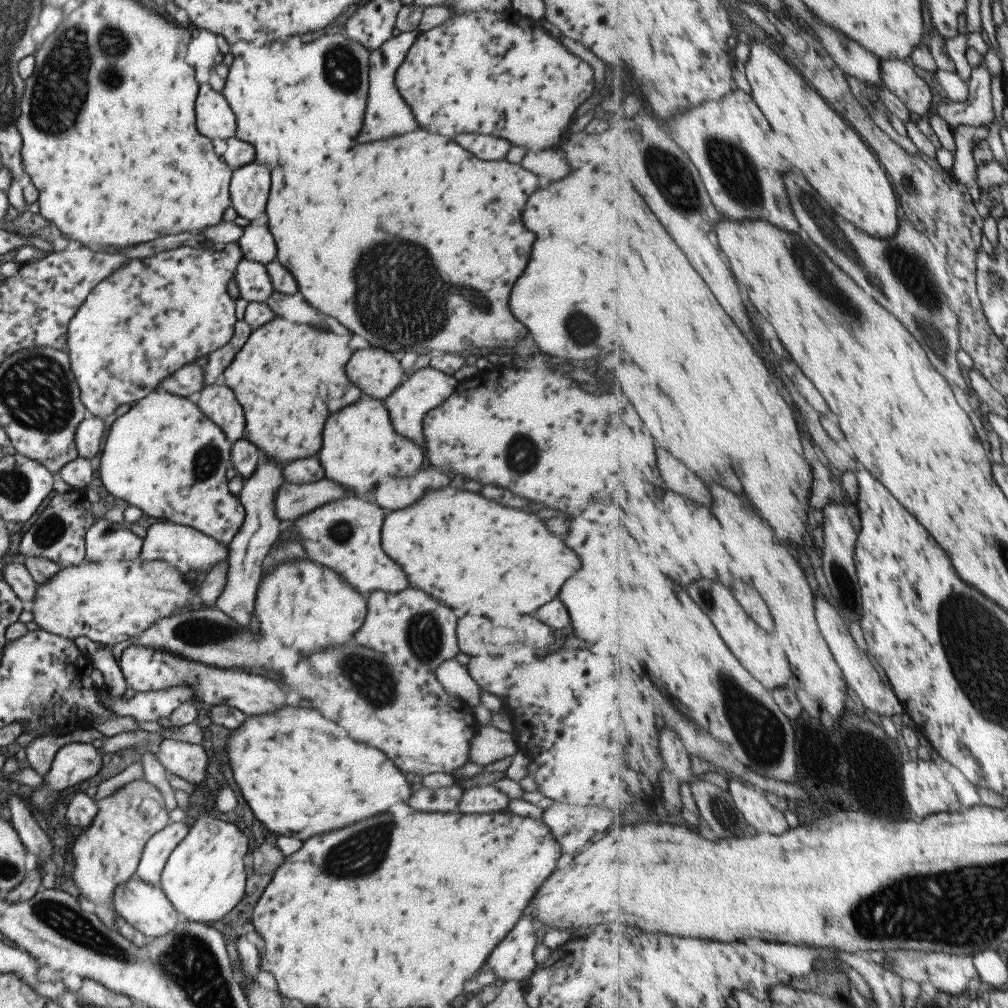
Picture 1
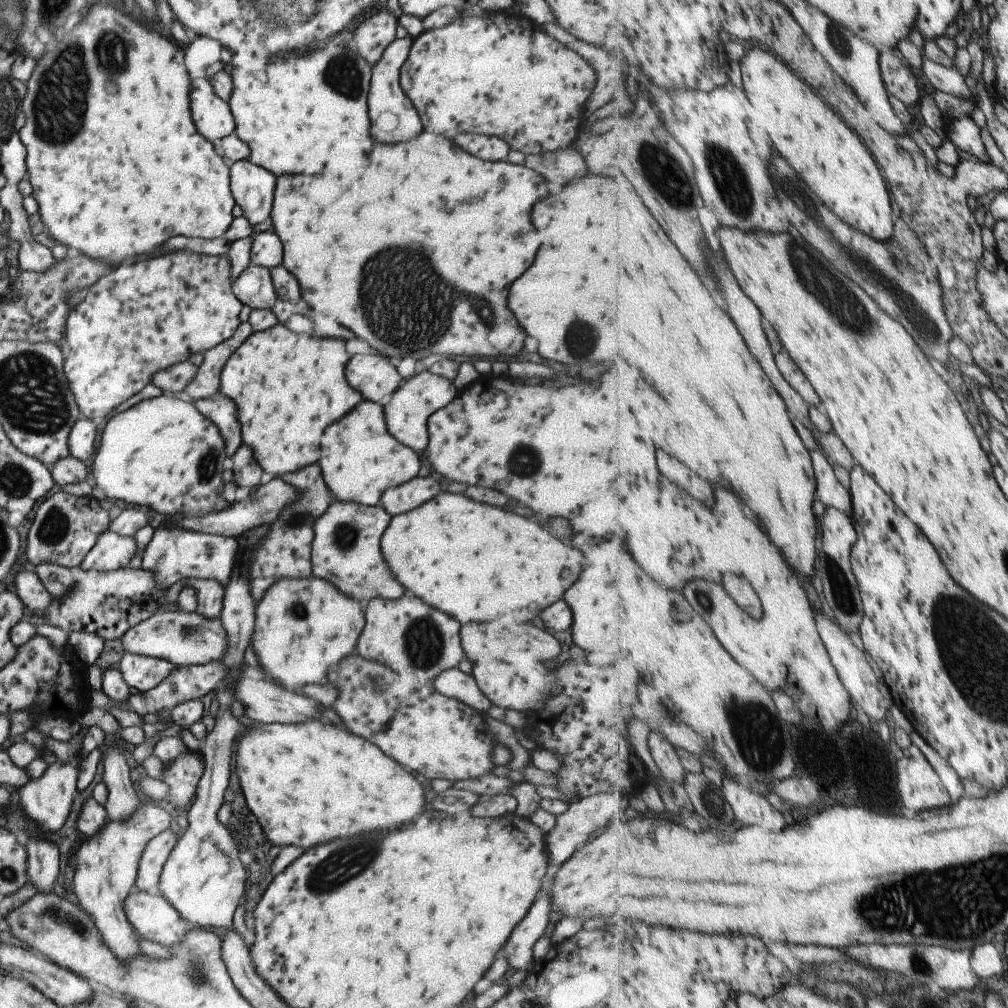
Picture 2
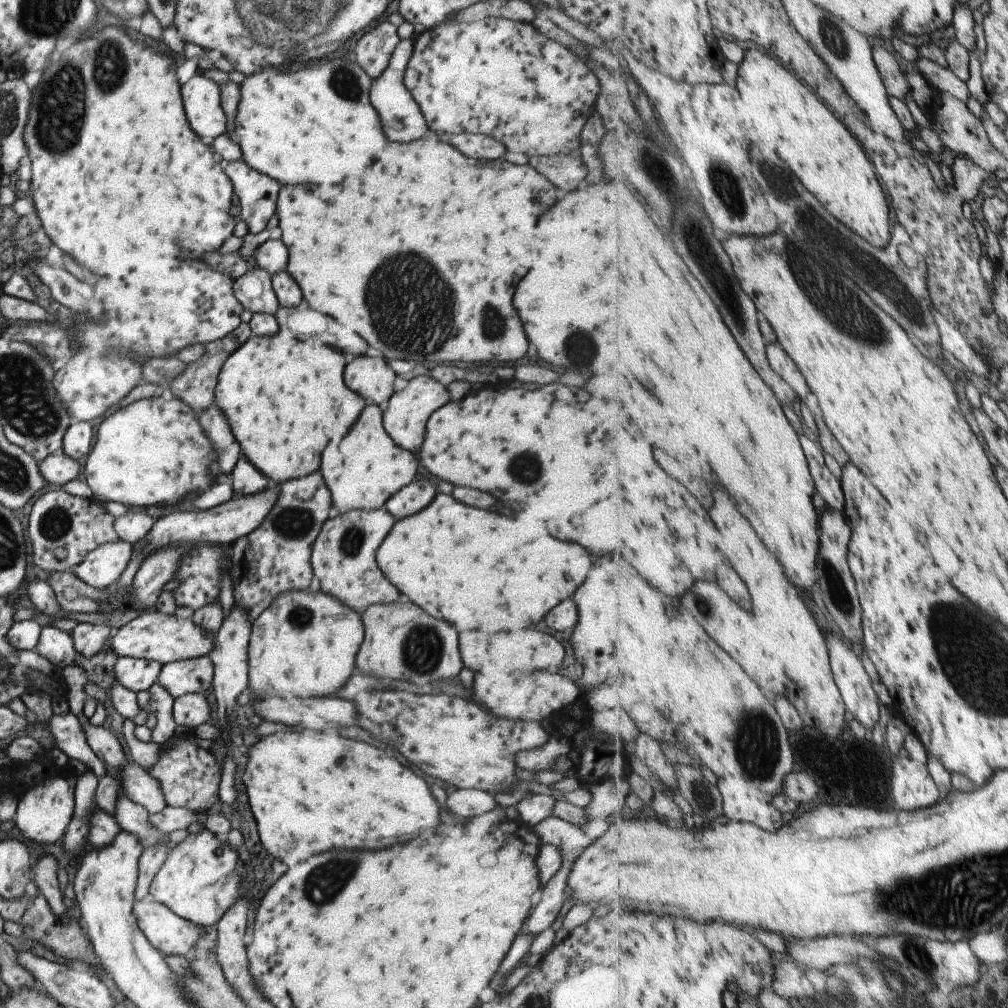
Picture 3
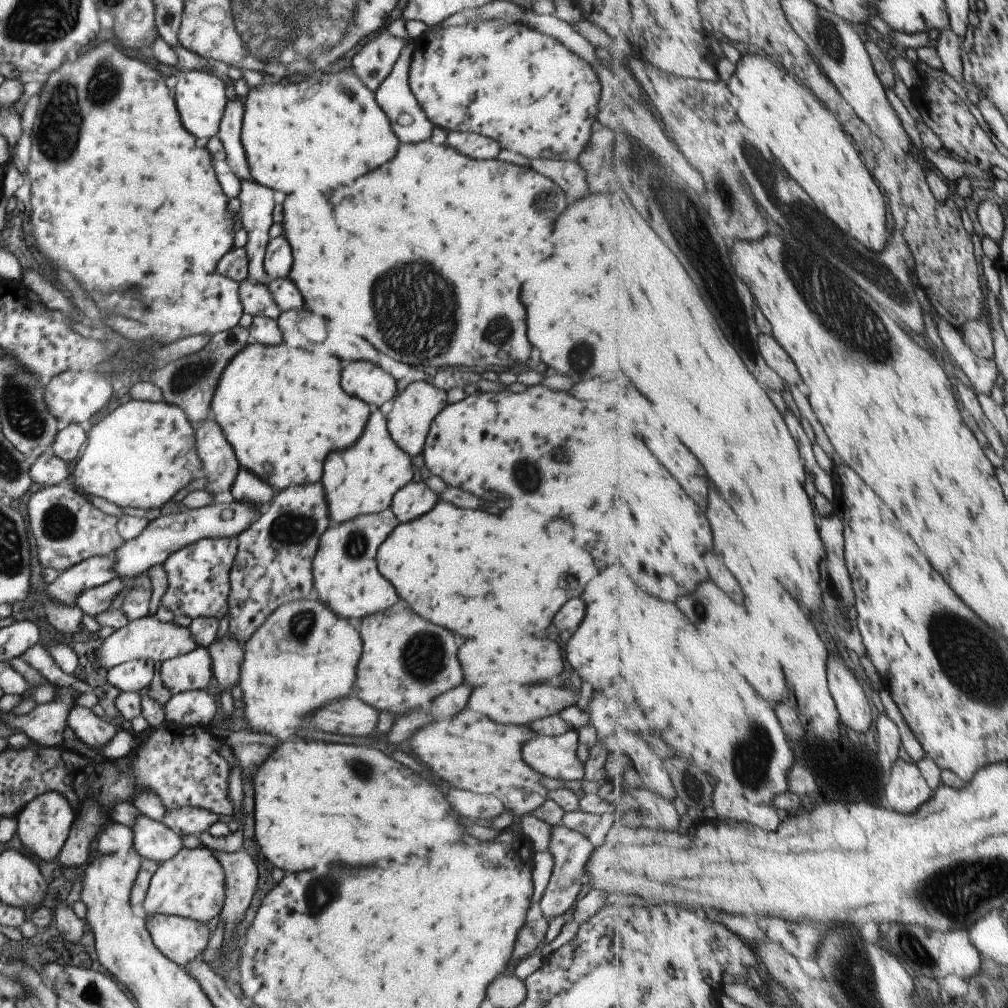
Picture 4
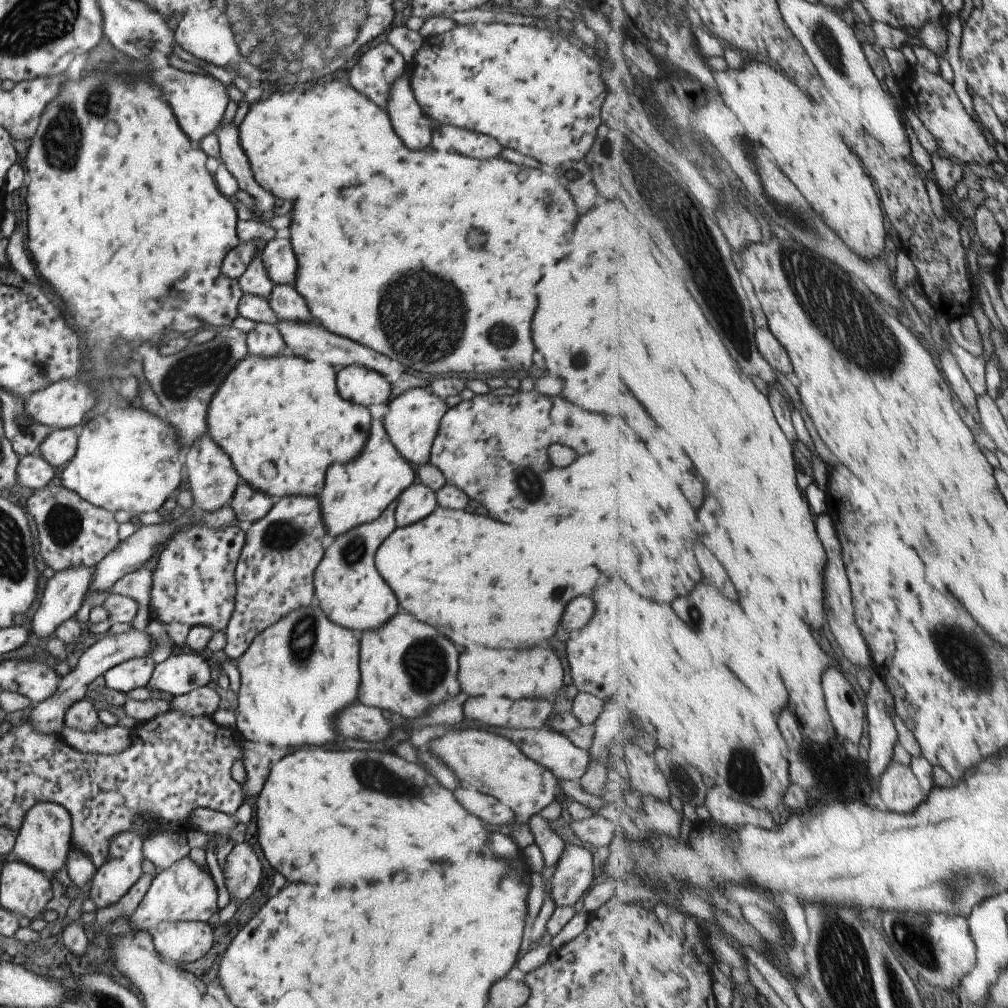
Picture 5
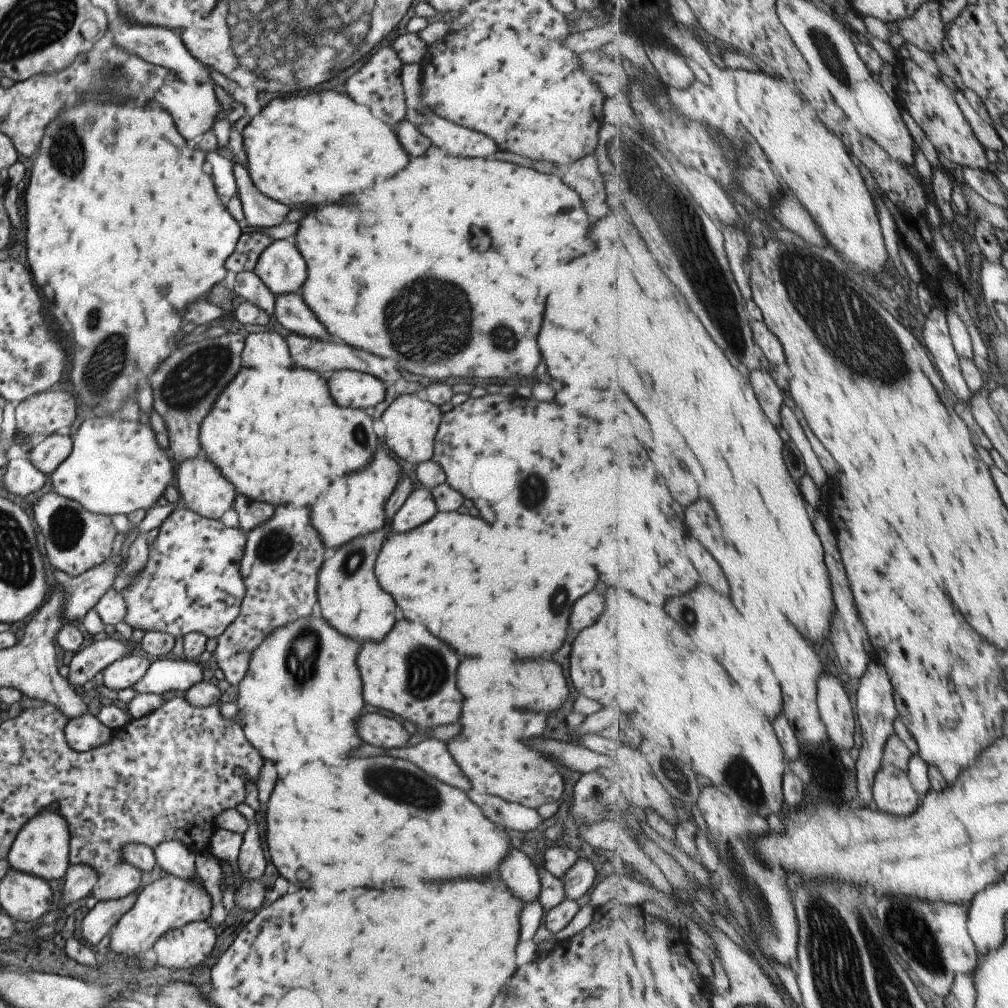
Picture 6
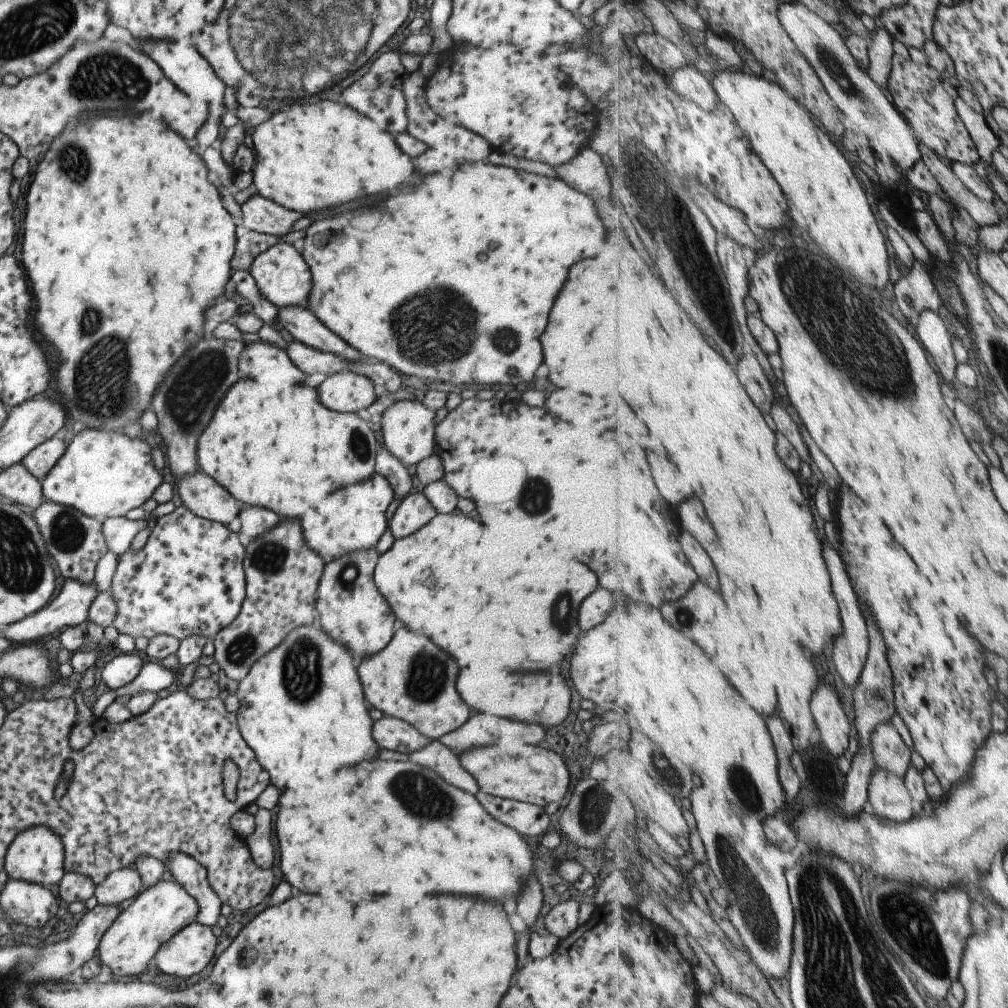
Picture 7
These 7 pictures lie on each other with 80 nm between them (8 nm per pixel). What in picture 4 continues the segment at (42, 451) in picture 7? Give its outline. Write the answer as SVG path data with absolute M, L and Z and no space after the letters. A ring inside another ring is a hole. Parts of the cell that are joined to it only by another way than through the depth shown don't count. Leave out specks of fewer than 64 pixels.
M79 423L61 425L59 432L55 435L49 450L58 456L58 459L66 463L78 458L79 451L86 441L86 430Z

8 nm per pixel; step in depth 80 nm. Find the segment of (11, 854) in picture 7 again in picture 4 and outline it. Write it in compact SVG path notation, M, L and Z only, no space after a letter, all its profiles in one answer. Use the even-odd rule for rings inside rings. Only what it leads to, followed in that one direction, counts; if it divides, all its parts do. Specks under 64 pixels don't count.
M47 791L33 797L16 812L16 836L21 844L33 856L44 861L50 861L57 856L63 841L67 838L70 824L74 821L74 810L69 801L57 791Z

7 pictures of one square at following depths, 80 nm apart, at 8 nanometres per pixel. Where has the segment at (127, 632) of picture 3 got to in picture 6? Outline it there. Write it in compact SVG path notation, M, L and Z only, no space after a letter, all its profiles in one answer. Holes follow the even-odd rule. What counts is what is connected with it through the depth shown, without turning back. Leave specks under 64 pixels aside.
M119 635L95 638L89 645L75 651L69 660L67 682L71 687L82 687L83 683L90 682L97 672L102 672L123 655L129 655L130 642L131 639L126 640Z

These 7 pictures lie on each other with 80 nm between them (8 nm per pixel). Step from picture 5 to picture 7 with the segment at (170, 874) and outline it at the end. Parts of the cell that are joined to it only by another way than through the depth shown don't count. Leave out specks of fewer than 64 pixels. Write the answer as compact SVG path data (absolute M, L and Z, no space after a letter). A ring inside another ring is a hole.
M161 878L157 884L137 893L133 902L106 928L96 948L101 965L109 967L115 978L143 972L157 948L192 923L197 915L194 898L173 878Z

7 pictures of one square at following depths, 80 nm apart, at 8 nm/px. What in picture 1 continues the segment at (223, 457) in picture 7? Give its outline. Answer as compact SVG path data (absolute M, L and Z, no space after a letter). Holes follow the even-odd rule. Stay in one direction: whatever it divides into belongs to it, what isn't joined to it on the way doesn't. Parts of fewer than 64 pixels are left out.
M274 316L252 331L241 350L222 372L220 381L230 388L245 414L245 437L267 458L273 454L273 460L277 462L291 462L295 458L307 458L315 454L319 450L319 428L323 426L325 418L359 398L361 392L347 380L343 372L343 366L351 356L347 342L347 334L333 334L331 330L295 324L281 316Z

